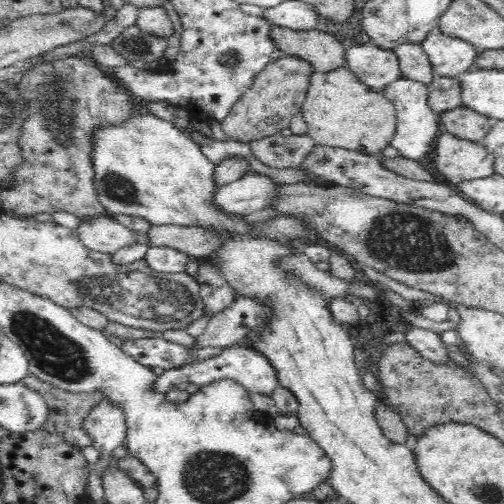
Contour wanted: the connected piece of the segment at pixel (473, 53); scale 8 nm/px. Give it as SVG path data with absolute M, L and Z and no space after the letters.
M437 31L421 42L435 77L458 77L472 69L479 53L473 44Z

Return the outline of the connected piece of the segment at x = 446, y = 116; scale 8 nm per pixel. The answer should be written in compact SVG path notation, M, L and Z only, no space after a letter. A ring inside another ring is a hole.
M466 106L442 112L440 120L446 132L474 142L481 142L494 123L498 122Z

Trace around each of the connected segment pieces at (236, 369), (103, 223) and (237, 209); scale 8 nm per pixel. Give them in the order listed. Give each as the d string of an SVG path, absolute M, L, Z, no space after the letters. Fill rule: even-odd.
M239 344L224 348L215 357L165 370L163 374L157 376L157 379L151 384L151 388L152 393L166 394L172 385L182 387L189 382L194 382L194 384L202 387L209 384L209 382L220 379L234 379L236 383L242 385L250 393L269 396L274 393L279 385L277 370L270 364L270 361L254 348L247 346L247 344Z
M109 215L82 219L76 232L86 248L108 255L137 242L131 228L114 222Z
M246 173L242 178L219 187L214 194L214 205L230 215L254 217L259 210L274 204L278 198L276 184L268 175Z

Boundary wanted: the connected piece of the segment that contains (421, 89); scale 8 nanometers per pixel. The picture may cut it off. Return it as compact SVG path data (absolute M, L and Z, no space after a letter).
M401 77L384 88L382 93L395 106L397 112L396 132L389 145L398 150L400 157L415 161L423 159L440 134L438 115L428 104L429 88L417 80Z

